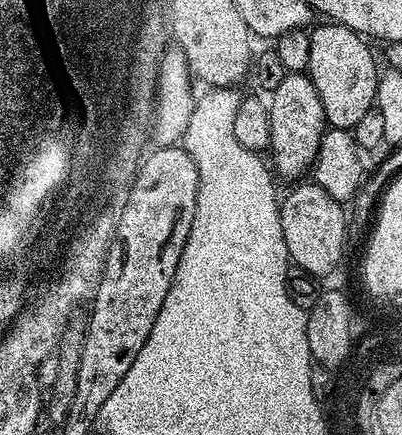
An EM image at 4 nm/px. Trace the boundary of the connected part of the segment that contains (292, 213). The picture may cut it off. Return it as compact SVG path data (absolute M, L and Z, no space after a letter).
M306 181L281 199L278 208L280 228L284 232L284 244L290 253L291 263L309 274L323 276L332 273L342 258L342 249L346 246L346 214L342 211L345 210L343 203L328 196L317 182Z

